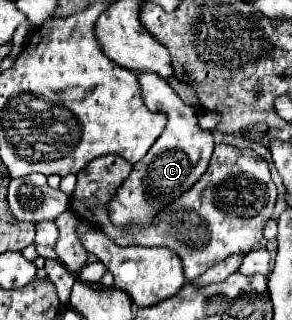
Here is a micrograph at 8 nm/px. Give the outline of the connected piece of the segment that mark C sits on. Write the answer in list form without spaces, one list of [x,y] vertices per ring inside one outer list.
[[[138,73],[138,81],[142,85],[146,107],[154,113],[164,113],[168,121],[162,135],[134,165],[130,177],[118,189],[116,197],[108,203],[108,213],[114,225],[118,225],[122,231],[132,223],[150,223],[166,203],[174,201],[180,193],[190,189],[204,175],[214,149],[212,133],[200,129],[196,109],[186,105],[164,79],[156,77],[154,73]]]

